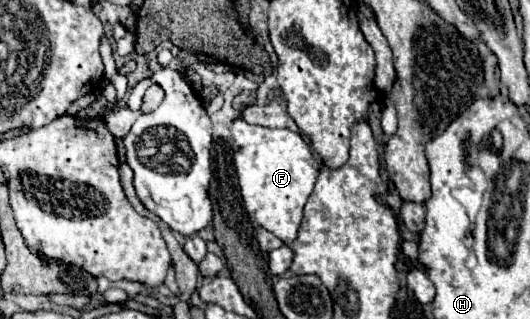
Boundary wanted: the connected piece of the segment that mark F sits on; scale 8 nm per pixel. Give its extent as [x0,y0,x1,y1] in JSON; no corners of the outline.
[232,118,320,242]

